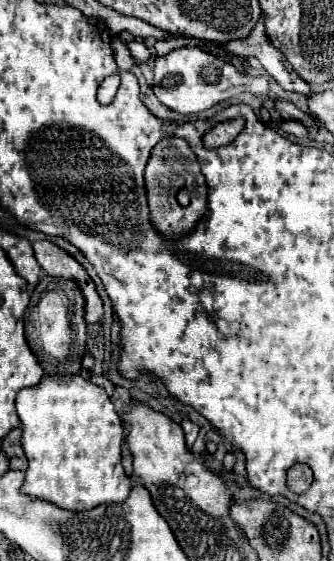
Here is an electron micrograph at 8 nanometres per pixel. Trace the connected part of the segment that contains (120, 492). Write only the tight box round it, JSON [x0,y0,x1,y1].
[16,378,130,512]

